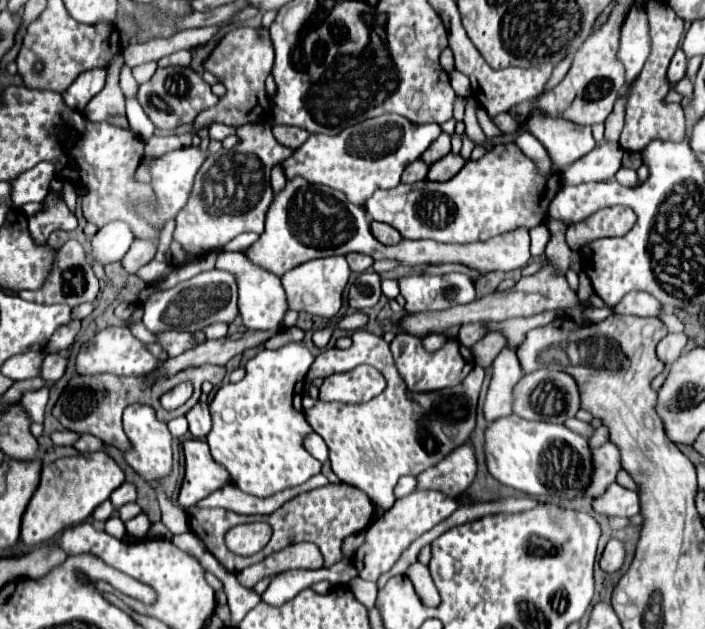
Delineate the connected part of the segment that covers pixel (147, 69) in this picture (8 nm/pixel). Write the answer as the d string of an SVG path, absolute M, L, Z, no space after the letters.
M143 63L143 65L133 68L132 74L137 83L145 83L155 73L155 69L157 69L157 63Z

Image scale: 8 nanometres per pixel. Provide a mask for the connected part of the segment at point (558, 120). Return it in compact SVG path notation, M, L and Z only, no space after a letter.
M539 109L529 117L527 131L543 143L551 161L559 169L569 167L597 145L591 135L591 127L565 121L563 117L547 117Z

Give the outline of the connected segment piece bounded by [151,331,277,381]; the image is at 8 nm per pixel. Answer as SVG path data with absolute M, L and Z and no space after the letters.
M245 331L245 333L233 333L217 341L205 341L179 357L169 359L159 371L151 375L151 381L159 375L173 375L187 365L201 365L201 363L213 363L213 365L225 365L235 355L243 353L249 347L263 345L269 337L273 337L277 331Z

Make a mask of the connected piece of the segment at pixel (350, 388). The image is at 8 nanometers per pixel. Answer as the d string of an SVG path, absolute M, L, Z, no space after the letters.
M357 365L345 373L333 373L325 377L319 387L321 401L341 403L365 403L385 389L385 378L369 365Z

